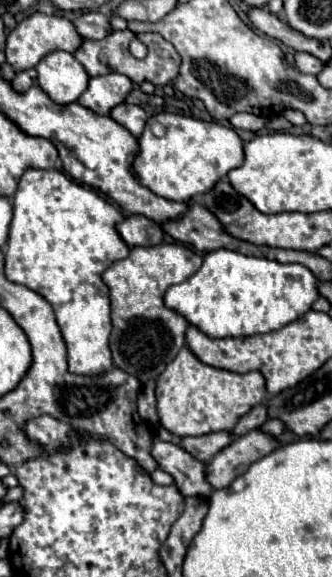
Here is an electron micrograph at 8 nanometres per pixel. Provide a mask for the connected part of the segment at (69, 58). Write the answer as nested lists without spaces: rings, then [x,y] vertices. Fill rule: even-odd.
[[[67,51],[47,53],[35,69],[39,75],[39,87],[55,103],[75,103],[79,95],[87,89],[87,71],[83,71],[83,65]]]

